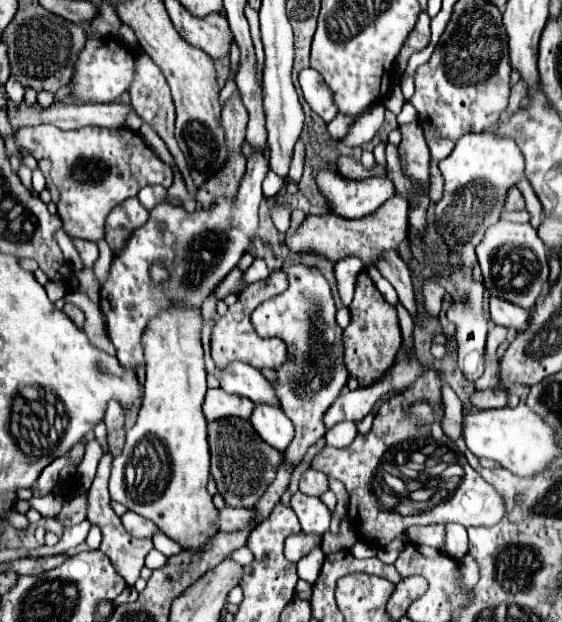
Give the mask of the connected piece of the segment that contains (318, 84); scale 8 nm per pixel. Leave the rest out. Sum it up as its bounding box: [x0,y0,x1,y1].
[298,67,338,123]

